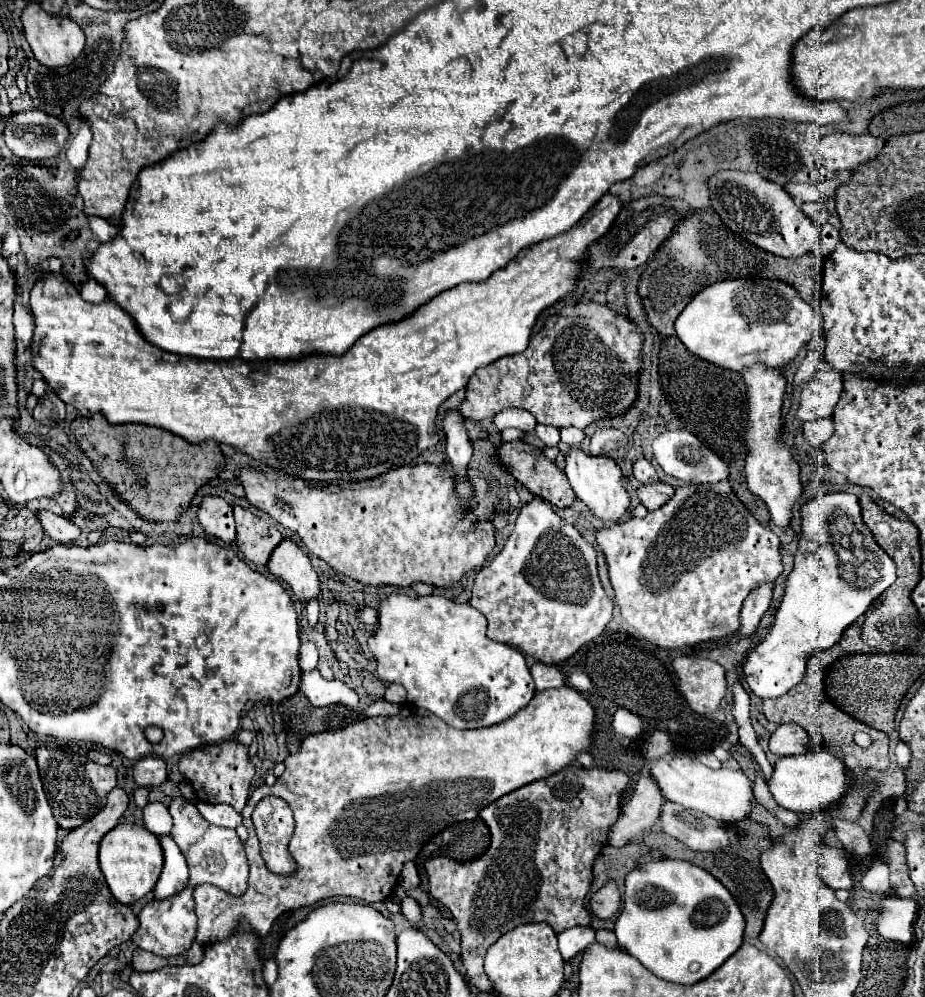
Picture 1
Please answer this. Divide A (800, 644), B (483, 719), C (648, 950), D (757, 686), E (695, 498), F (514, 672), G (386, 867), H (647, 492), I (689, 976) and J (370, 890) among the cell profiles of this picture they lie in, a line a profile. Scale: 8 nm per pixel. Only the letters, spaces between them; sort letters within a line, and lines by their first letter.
A D
B F
C I
E
G J
H

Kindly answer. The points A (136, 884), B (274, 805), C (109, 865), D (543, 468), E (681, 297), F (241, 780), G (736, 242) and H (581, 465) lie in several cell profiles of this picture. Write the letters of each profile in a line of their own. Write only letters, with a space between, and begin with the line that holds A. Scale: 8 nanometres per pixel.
A C
B
D
E G
F
H

